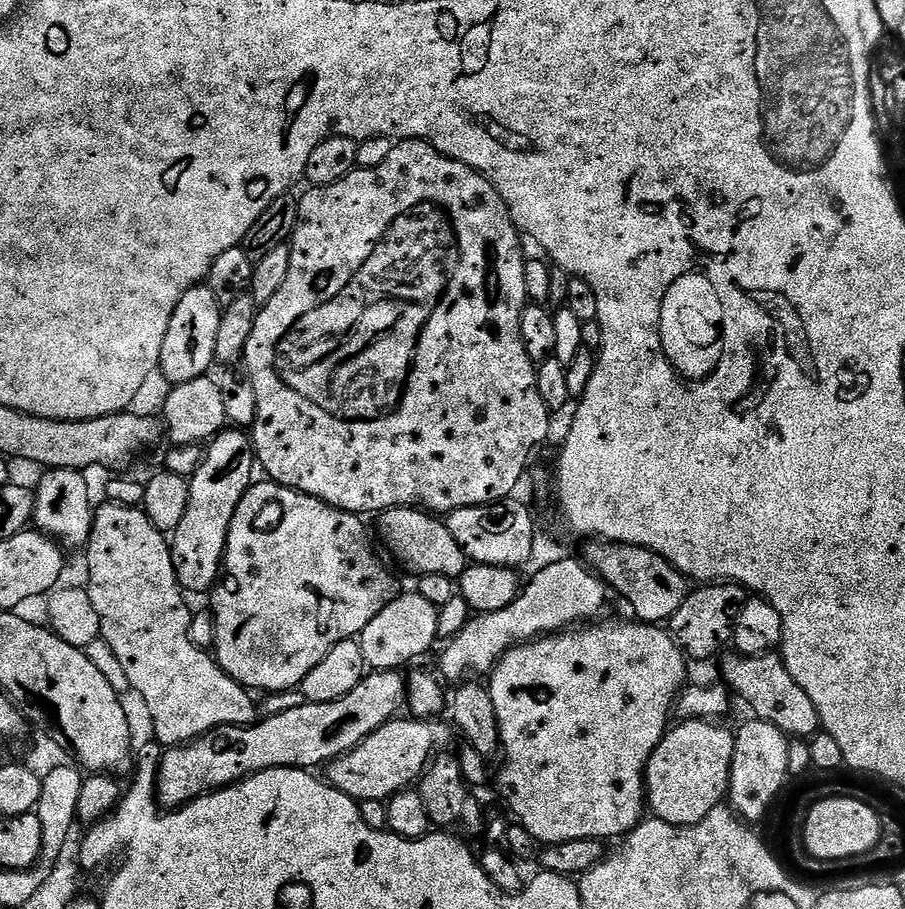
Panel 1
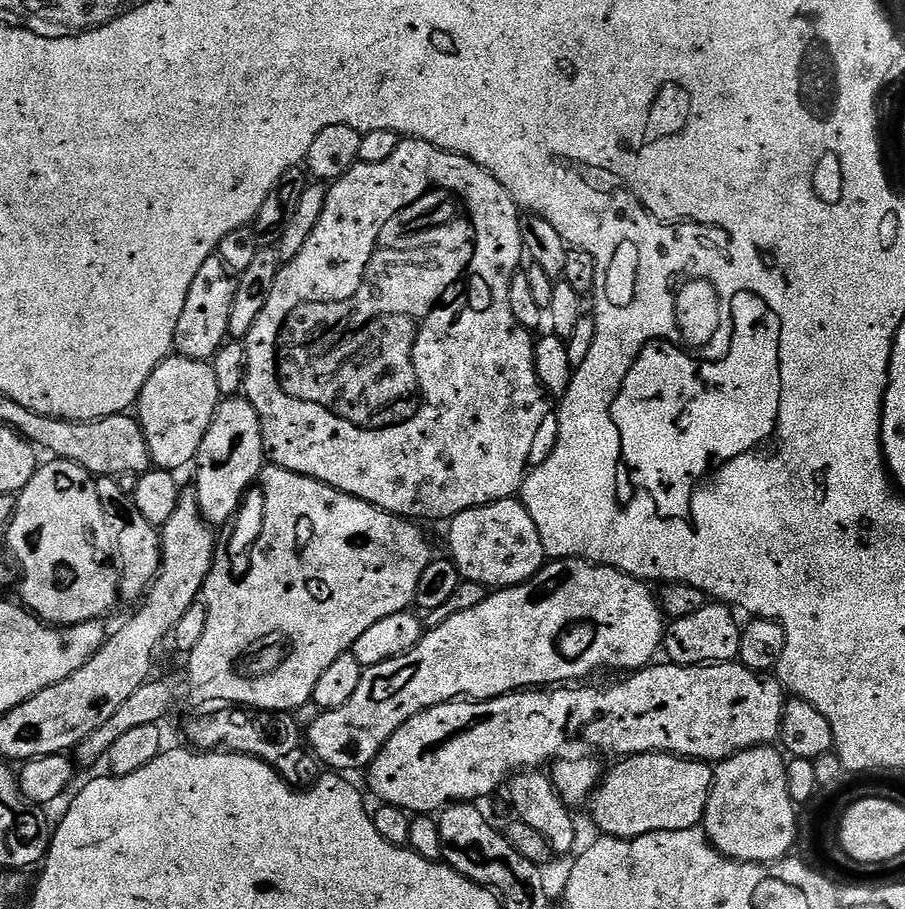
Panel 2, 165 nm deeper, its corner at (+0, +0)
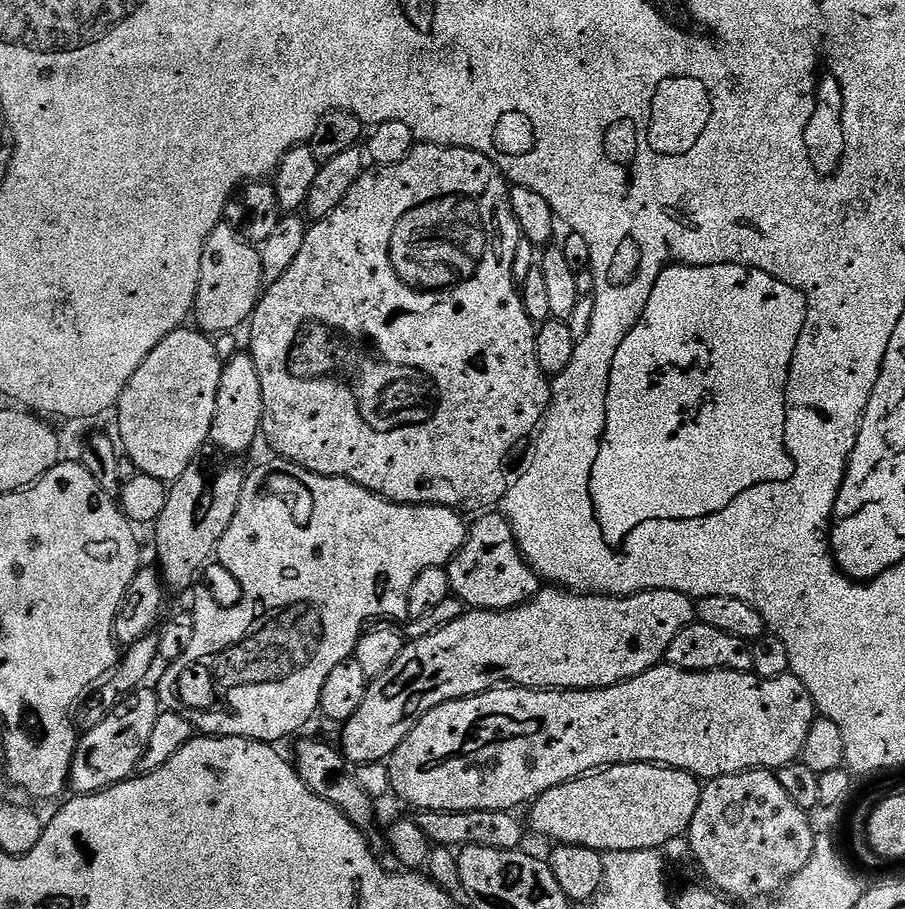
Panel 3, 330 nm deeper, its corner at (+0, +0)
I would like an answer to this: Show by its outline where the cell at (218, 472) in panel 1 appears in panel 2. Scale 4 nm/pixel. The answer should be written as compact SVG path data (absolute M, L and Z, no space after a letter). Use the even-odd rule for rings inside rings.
M243 395L221 399L210 422L210 430L206 430L206 438L202 438L202 446L194 461L194 491L205 520L213 526L227 525L239 511L245 493L257 483L260 469L265 464L258 410L254 410L252 403Z

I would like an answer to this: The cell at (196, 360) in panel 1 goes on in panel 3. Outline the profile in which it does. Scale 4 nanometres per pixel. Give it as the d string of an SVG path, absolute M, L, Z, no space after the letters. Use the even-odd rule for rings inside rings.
M221 222L206 238L196 291L194 320L205 334L232 334L249 323L265 289L262 258L257 245L243 240L227 222Z

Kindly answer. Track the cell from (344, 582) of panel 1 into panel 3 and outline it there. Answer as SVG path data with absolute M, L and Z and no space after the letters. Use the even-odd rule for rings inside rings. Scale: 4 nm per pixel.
M280 462L275 465L274 471L278 474L286 474L289 475L293 482L297 485L299 483L302 487L305 488L306 491L312 495L312 506L314 508L314 514L312 516L312 528L303 528L300 524L295 524L296 518L292 514L292 508L287 504L285 497L283 495L276 495L274 493L270 493L265 491L265 484L267 482L267 478L269 476L269 469L266 468L256 468L253 472L249 471L244 478L244 489L242 490L242 494L240 495L240 501L238 502L238 510L234 510L234 518L230 522L230 526L226 526L226 534L222 534L222 538L220 539L220 544L217 546L214 556L218 561L220 559L220 564L225 568L226 571L229 572L230 575L233 576L234 579L240 583L240 588L244 591L244 597L241 598L240 604L236 604L233 608L223 608L222 605L219 604L218 601L215 600L212 596L200 596L196 601L190 605L190 611L192 613L192 617L194 618L194 639L190 641L190 647L187 648L186 654L182 654L182 658L178 658L177 660L171 661L167 665L168 668L164 673L160 676L160 684L158 683L158 695L160 697L160 703L163 705L167 711L173 712L174 714L178 714L182 718L186 718L192 724L193 729L197 733L203 734L205 736L237 736L238 738L246 738L247 740L260 740L264 744L275 745L277 743L276 740L284 740L287 736L295 737L297 734L295 732L300 732L304 727L307 726L308 723L312 720L312 715L315 717L320 710L320 699L322 698L322 686L326 682L326 678L331 672L334 670L334 666L338 666L338 662L346 662L347 660L353 659L354 653L356 651L356 644L360 641L362 633L365 631L366 625L369 622L367 620L372 620L375 616L393 616L394 619L400 620L399 622L404 622L409 619L408 615L408 599L410 598L410 586L414 586L414 578L418 578L418 574L422 574L422 570L430 570L431 568L442 568L449 564L451 564L452 559L455 558L457 552L459 552L461 546L464 544L464 540L468 537L468 529L469 525L466 523L465 517L461 515L461 513L457 512L454 508L443 508L442 506L438 506L437 504L393 504L392 501L384 499L382 496L377 496L375 492L371 492L370 490L366 490L362 486L358 486L354 482L350 482L349 480L343 480L340 476L319 476L318 474L314 474L310 470L306 470L302 466L298 466L297 464L290 464L287 462Z

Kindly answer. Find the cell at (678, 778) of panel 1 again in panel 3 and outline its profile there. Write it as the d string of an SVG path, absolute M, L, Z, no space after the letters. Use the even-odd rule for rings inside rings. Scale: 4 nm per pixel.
M616 764L613 768L580 776L537 796L530 805L530 828L548 840L556 840L552 842L557 845L573 844L601 854L660 850L671 840L679 840L687 833L694 822L694 810L698 810L701 791L702 784L697 777L677 768L665 768L658 764Z

